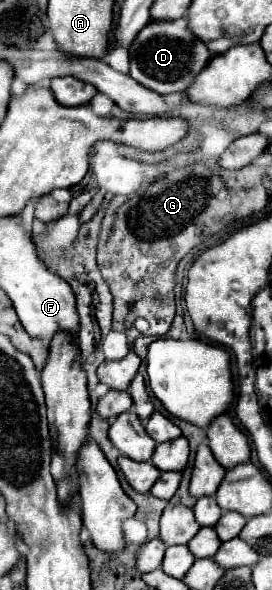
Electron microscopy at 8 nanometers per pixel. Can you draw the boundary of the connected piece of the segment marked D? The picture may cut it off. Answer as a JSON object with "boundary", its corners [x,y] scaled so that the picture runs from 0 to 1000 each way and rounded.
{"boundary":[[[688,29],[540,39],[489,66],[474,93],[482,93],[474,127],[504,134],[504,141],[518,141],[526,147],[548,147],[592,161],[688,154],[717,137],[717,131],[739,124],[739,117],[783,97],[761,76],[739,66],[710,63],[710,56],[695,53]]]}

